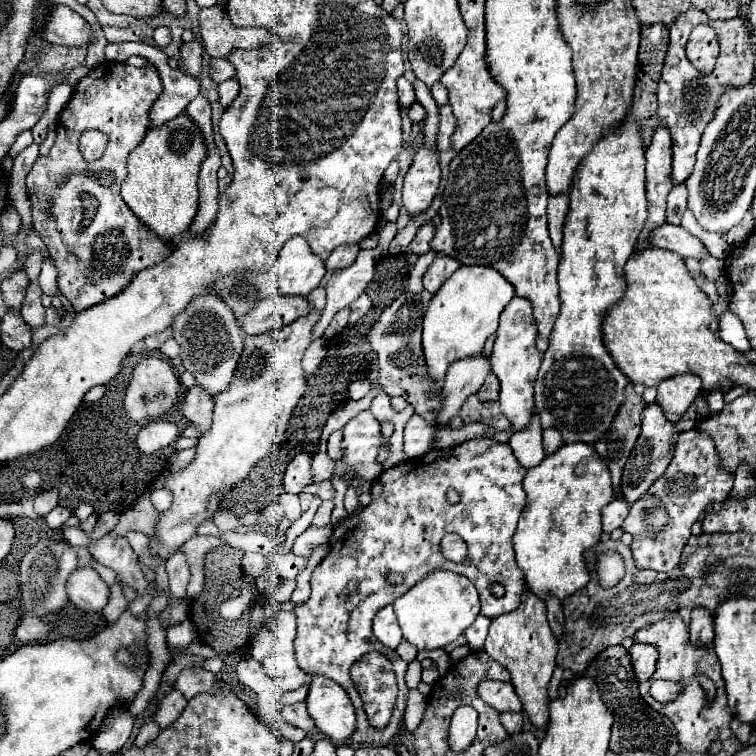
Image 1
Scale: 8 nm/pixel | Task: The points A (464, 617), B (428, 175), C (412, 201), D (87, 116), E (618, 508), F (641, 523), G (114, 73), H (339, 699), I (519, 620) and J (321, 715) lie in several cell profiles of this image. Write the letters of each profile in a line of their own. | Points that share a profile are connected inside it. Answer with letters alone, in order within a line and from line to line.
A
B C
D G
E
F
H J
I

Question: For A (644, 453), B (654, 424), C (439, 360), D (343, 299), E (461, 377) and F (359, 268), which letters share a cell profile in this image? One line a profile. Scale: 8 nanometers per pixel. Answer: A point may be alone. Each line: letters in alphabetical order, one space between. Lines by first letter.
A B
C
D F
E

